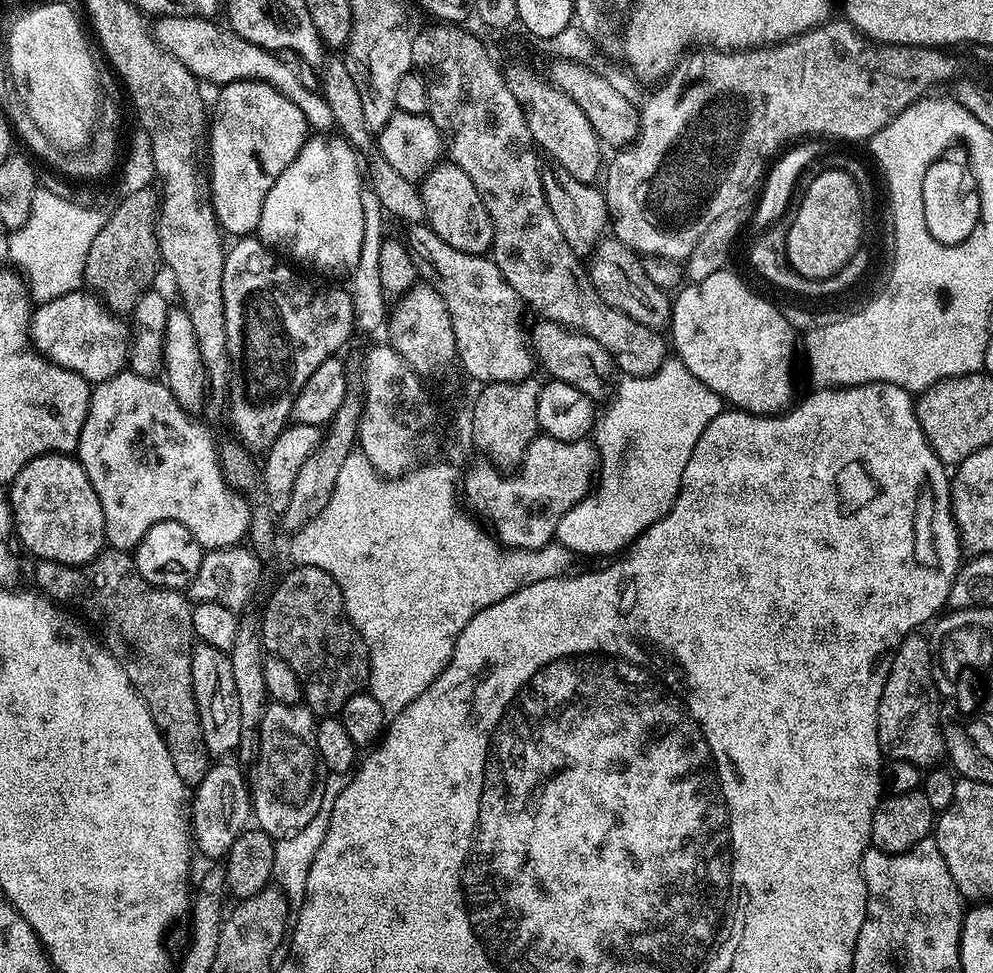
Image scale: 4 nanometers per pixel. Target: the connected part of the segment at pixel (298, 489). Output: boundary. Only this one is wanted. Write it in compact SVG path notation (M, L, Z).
M354 400L345 401L339 408L338 414L323 435L321 443L314 455L302 464L302 469L295 475L291 486L291 496L288 499L286 510L279 513L278 528L281 533L295 534L306 522L310 522L322 512L323 507L330 502L334 485L338 480L339 471L346 462L350 452L355 449L360 425L360 404Z

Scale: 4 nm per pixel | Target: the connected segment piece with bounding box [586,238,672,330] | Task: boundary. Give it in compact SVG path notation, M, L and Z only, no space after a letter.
M615 238L601 239L600 243L590 252L592 261L587 261L586 271L592 279L594 290L614 310L622 310L634 322L647 328L663 329L672 319L672 300L669 293L663 288L654 286L650 278L646 278L646 270L640 265L641 257L626 247L621 240Z

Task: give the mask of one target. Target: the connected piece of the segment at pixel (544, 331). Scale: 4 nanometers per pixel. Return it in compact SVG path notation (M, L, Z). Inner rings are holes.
M540 318L537 321L532 332L530 328L530 347L539 367L541 364L549 372L547 375L551 379L566 382L582 390L582 394L593 398L604 395L607 397L610 385L613 383L612 355L602 346L598 346L598 342L594 342L594 338L590 338L584 332L578 332L575 328L566 328L562 324L555 324L553 320Z

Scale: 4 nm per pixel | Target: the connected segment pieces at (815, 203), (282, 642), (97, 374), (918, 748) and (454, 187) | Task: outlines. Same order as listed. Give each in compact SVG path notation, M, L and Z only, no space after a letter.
M829 168L820 173L808 184L800 204L795 205L796 217L788 236L788 258L794 271L806 279L828 279L846 266L853 254L862 247L864 236L864 209L866 204L860 199L855 178L841 169Z
M318 566L289 567L289 572L280 580L280 585L272 592L268 605L264 608L264 632L262 644L271 655L282 658L294 674L298 674L298 682L304 691L302 700L313 716L317 718L332 718L354 698L354 694L365 691L368 674L372 671L368 647L361 638L360 632L350 622L344 609L342 590L338 582L326 570L318 570Z
M77 290L39 305L32 313L30 339L33 348L53 364L77 372L89 385L101 384L125 371L129 333L113 313L94 302L87 291Z
M913 634L907 636L898 646L892 657L890 674L886 678L886 686L882 690L882 698L878 706L876 729L881 753L888 760L905 760L918 765L922 770L927 770L941 763L945 755L944 730L942 727L942 697L936 688L934 674L932 673L932 646L927 635Z
M451 162L441 163L423 181L422 191L426 206L427 225L434 229L438 238L454 250L462 250L466 254L483 256L491 253L494 242L494 226L478 190L474 190L474 182L466 178L466 170Z

